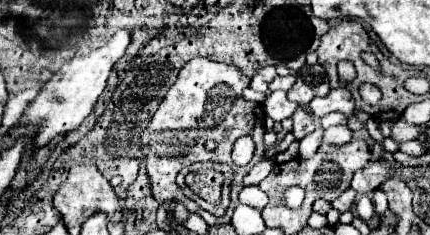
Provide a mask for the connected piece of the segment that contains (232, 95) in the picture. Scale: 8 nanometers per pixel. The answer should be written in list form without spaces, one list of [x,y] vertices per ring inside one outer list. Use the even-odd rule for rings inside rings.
[[[195,57],[189,63],[183,65],[179,71],[177,81],[169,87],[165,93],[163,101],[159,103],[159,109],[151,117],[149,125],[145,127],[141,135],[141,153],[145,157],[147,165],[147,175],[151,181],[151,191],[153,197],[163,203],[163,201],[183,201],[191,213],[205,215],[205,211],[191,201],[189,197],[183,197],[183,191],[175,183],[177,173],[197,161],[221,161],[233,167],[235,171],[235,189],[241,189],[243,177],[249,173],[249,169],[261,161],[261,155],[265,151],[263,145],[263,105],[255,101],[247,101],[243,97],[243,89],[249,87],[249,77],[235,65],[227,63],[217,63],[211,61],[209,57]],[[223,131],[229,131],[229,137],[223,139]],[[249,135],[255,141],[255,155],[253,161],[247,167],[237,167],[231,161],[231,147],[233,141]],[[207,139],[213,139],[217,143],[215,151],[207,151],[203,145]]]

